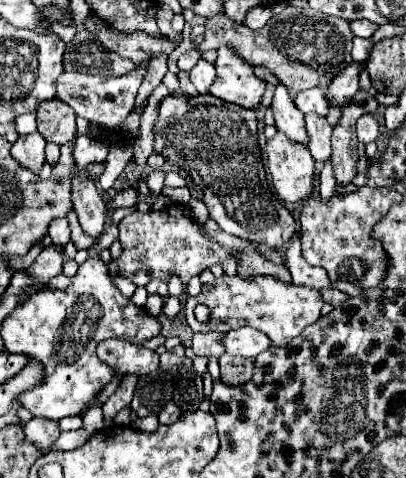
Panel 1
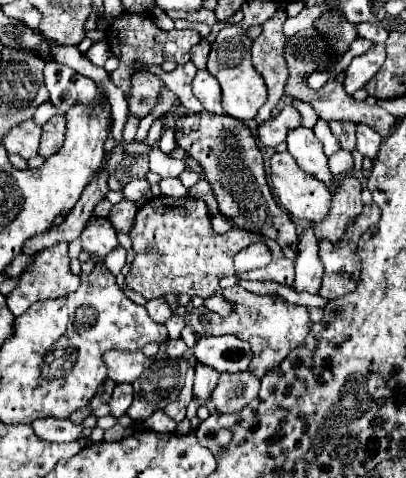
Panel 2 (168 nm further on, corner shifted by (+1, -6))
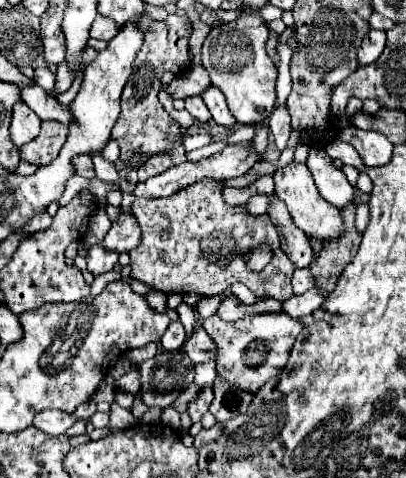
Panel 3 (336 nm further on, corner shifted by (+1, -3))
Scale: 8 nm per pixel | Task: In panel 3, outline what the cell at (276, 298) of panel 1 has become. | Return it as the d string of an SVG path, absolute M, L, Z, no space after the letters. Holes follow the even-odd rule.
M266 313L250 315L234 323L222 321L218 315L208 317L204 323L206 333L218 347L218 375L232 387L248 393L258 393L258 389L272 377L276 377L288 363L296 335L302 331L302 323L290 319L286 313Z

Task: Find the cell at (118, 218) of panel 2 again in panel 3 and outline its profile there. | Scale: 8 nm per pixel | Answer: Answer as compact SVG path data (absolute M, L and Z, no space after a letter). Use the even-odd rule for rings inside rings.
M120 213L118 221L112 223L108 235L102 241L102 247L106 251L114 253L128 253L136 249L140 243L140 231L138 231L138 221L130 213Z

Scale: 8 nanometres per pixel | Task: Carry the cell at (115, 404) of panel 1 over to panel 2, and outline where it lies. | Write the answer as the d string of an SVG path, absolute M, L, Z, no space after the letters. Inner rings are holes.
M132 384L116 386L112 392L112 400L110 400L110 414L120 418L126 414L130 404L132 404Z

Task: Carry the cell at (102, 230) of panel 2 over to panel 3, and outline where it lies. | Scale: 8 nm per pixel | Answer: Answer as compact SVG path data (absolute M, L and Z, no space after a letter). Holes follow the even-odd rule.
M92 245L88 249L86 261L88 261L88 271L94 277L98 277L98 275L114 269L114 265L118 263L118 255L110 255L110 251L102 249L102 245Z

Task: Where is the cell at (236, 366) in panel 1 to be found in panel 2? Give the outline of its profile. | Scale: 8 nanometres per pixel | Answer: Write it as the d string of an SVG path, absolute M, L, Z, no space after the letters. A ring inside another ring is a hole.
M250 370L238 374L220 374L212 400L218 412L226 414L226 412L242 410L242 406L246 406L252 398L258 396L258 388L260 388L260 380L254 378Z

